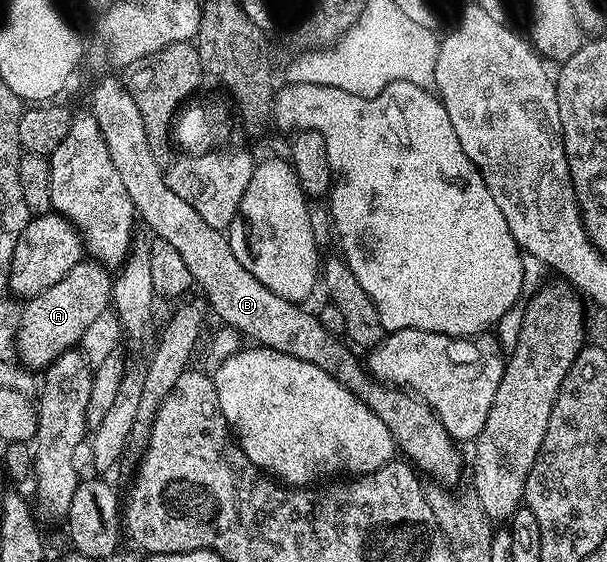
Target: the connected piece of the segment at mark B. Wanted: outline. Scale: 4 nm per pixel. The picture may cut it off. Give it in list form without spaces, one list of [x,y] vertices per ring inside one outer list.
[[[102,78],[94,86],[94,91],[90,94],[90,102],[89,113],[94,115],[96,124],[100,124],[100,136],[104,136],[104,144],[108,144],[108,156],[112,156],[112,165],[116,167],[120,181],[124,183],[124,188],[132,200],[135,215],[141,221],[142,218],[146,221],[147,228],[152,232],[151,235],[168,240],[168,244],[172,244],[172,248],[176,248],[176,253],[183,258],[188,272],[192,272],[194,286],[203,290],[199,291],[204,295],[209,309],[213,313],[215,310],[226,321],[223,323],[229,329],[238,331],[239,335],[245,336],[247,339],[249,339],[248,337],[254,338],[250,340],[253,340],[257,345],[266,346],[269,350],[279,350],[288,356],[296,356],[300,360],[316,364],[321,370],[327,370],[329,374],[334,375],[358,399],[364,404],[368,404],[368,408],[372,408],[372,412],[376,412],[376,416],[380,416],[380,420],[384,420],[384,424],[390,429],[390,435],[394,438],[395,447],[401,453],[403,450],[407,454],[405,457],[423,475],[426,473],[430,480],[433,480],[437,485],[447,488],[457,487],[454,485],[457,484],[458,477],[462,474],[462,458],[458,455],[460,446],[440,424],[438,418],[434,415],[434,411],[421,398],[411,396],[405,389],[395,388],[377,380],[372,380],[369,373],[364,369],[363,363],[362,366],[358,363],[357,356],[359,357],[359,355],[341,337],[325,331],[323,326],[320,325],[317,313],[310,311],[309,314],[308,311],[301,310],[303,308],[301,305],[290,302],[287,298],[276,296],[274,292],[264,288],[240,264],[240,260],[236,260],[236,256],[230,247],[229,237],[223,231],[212,228],[212,224],[206,223],[200,217],[200,212],[196,212],[196,208],[192,208],[192,204],[188,204],[188,200],[176,196],[176,192],[172,192],[172,188],[168,188],[163,167],[154,159],[154,153],[146,139],[144,120],[140,116],[140,110],[136,108],[136,102],[132,100],[132,96],[126,90],[125,85],[119,79],[117,82],[114,78]]]

